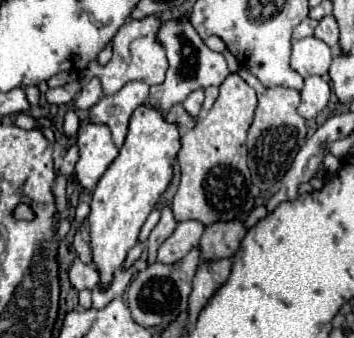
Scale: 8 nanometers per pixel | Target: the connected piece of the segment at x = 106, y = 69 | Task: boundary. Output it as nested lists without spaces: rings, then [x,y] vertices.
[[[154,16],[126,22],[112,40],[112,60],[106,66],[98,66],[96,62],[90,62],[84,70],[84,76],[88,78],[98,76],[102,82],[104,94],[114,94],[126,82],[132,82],[132,80],[142,80],[146,84],[160,84],[164,80],[164,72],[168,64],[166,64],[166,52],[156,40],[158,28],[160,28],[160,20],[156,20]]]

